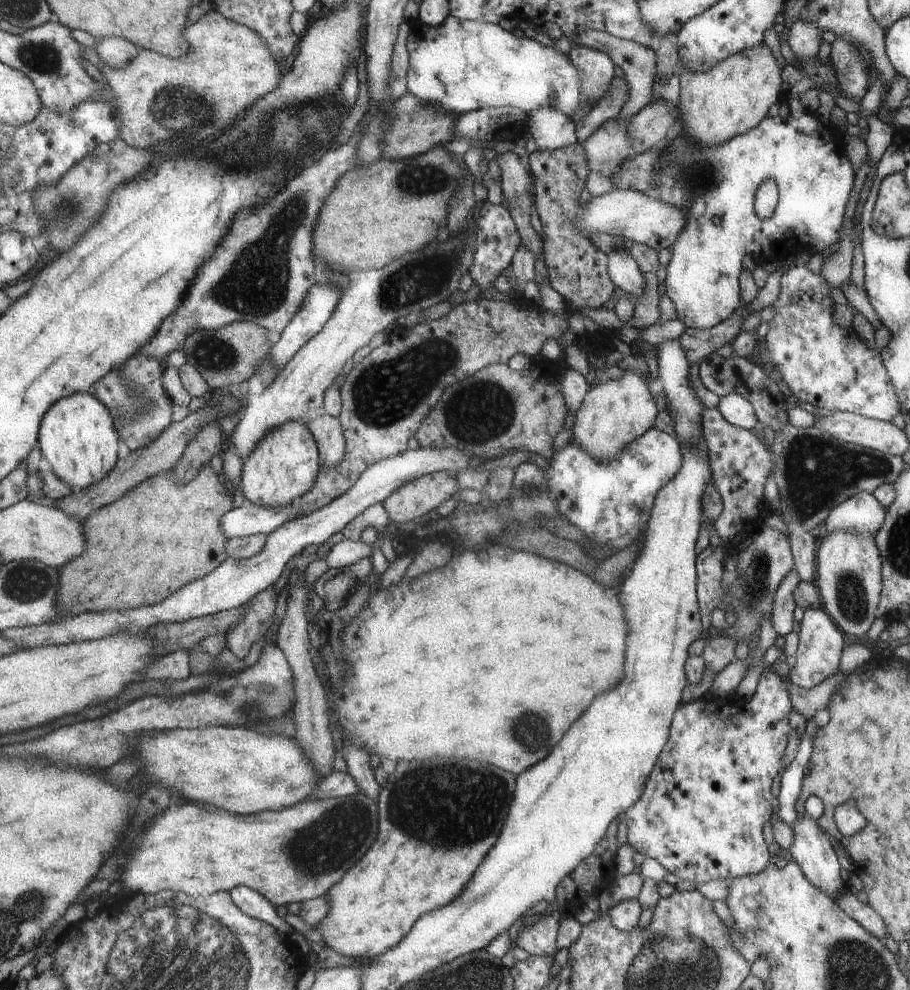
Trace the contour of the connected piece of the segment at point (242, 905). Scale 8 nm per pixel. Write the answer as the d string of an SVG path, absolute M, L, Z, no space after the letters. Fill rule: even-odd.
M236 885L229 889L236 907L249 915L251 918L269 923L272 927L277 927L282 935L288 936L293 932L292 928L285 923L285 920L275 913L275 907L257 891L251 890L245 885Z

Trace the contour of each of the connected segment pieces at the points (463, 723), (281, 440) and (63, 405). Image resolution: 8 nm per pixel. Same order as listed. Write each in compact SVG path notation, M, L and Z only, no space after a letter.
M477 545L470 551L461 552L461 554L455 554L445 566L441 568L435 568L435 570L429 570L417 578L413 578L411 582L401 582L397 586L393 586L391 590L379 590L375 596L366 601L365 608L361 609L361 612L351 620L351 624L347 624L347 628L343 630L343 650L345 650L345 658L349 662L349 670L347 670L347 680L341 688L341 692L335 692L333 696L333 704L335 704L335 716L337 716L337 722L341 727L342 742L347 739L350 743L362 746L370 755L371 753L377 754L381 757L391 760L391 762L407 761L407 760L423 760L433 757L441 757L442 759L448 759L451 757L462 759L477 759L482 763L489 763L495 765L497 768L509 771L511 774L517 776L519 773L523 773L525 769L528 769L531 765L535 765L537 761L548 756L551 752L553 745L560 741L560 738L565 734L565 731L571 726L571 723L581 714L584 710L592 704L592 700L599 694L604 693L607 689L612 689L621 677L624 676L624 652L627 650L625 646L625 640L628 636L628 623L624 617L624 607L620 603L618 594L619 583L615 582L612 586L605 586L602 583L591 580L591 576L585 576L580 570L573 570L573 567L553 561L551 559L543 558L539 555L534 555L525 551L516 551L510 546L501 545Z
M305 419L285 421L272 428L242 462L238 494L242 502L262 507L284 507L291 500L309 492L319 468L317 445Z
M81 391L53 404L41 423L39 443L42 457L49 459L56 475L73 490L103 480L119 462L119 434L108 406L97 396Z

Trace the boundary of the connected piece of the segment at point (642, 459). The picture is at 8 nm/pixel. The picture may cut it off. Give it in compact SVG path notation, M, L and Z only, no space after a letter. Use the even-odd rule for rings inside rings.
M653 426L645 434L628 442L616 459L608 463L598 463L583 447L578 447L569 440L564 448L551 456L549 468L544 470L544 478L548 481L561 518L566 518L597 544L609 544L617 551L644 534L657 492L672 480L683 462L680 447L675 436L669 436Z

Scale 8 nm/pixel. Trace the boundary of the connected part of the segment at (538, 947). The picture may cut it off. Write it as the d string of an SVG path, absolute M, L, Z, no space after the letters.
M555 915L542 916L533 927L522 929L518 934L517 947L529 955L546 957L553 962L555 952L558 952L558 948L555 948L555 936L557 936Z

